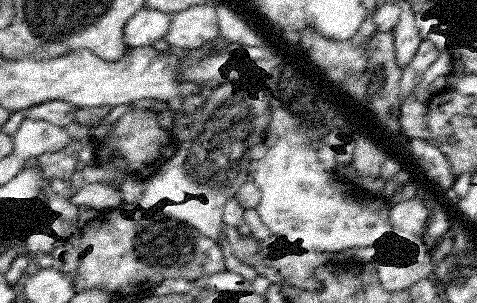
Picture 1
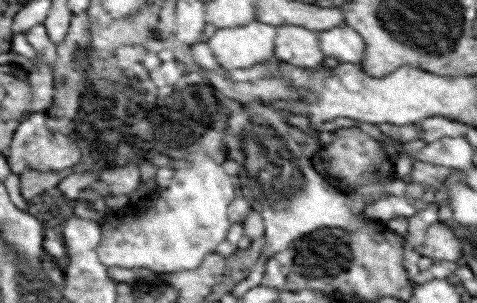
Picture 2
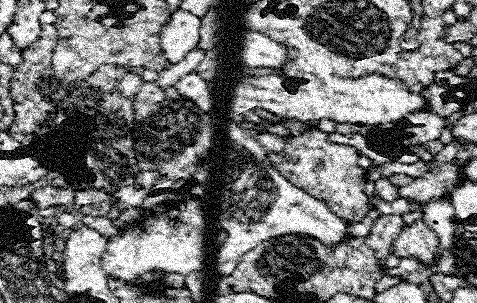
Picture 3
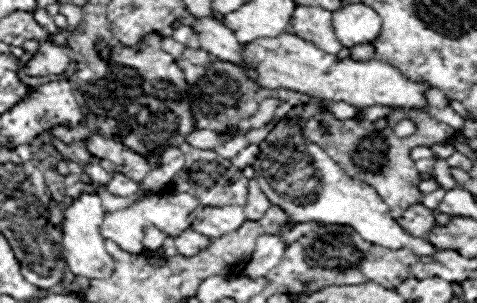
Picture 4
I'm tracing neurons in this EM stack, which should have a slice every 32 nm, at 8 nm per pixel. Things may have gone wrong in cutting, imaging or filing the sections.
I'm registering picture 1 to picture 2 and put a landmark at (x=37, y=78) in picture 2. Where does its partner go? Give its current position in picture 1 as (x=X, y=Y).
(x=416, y=107)

